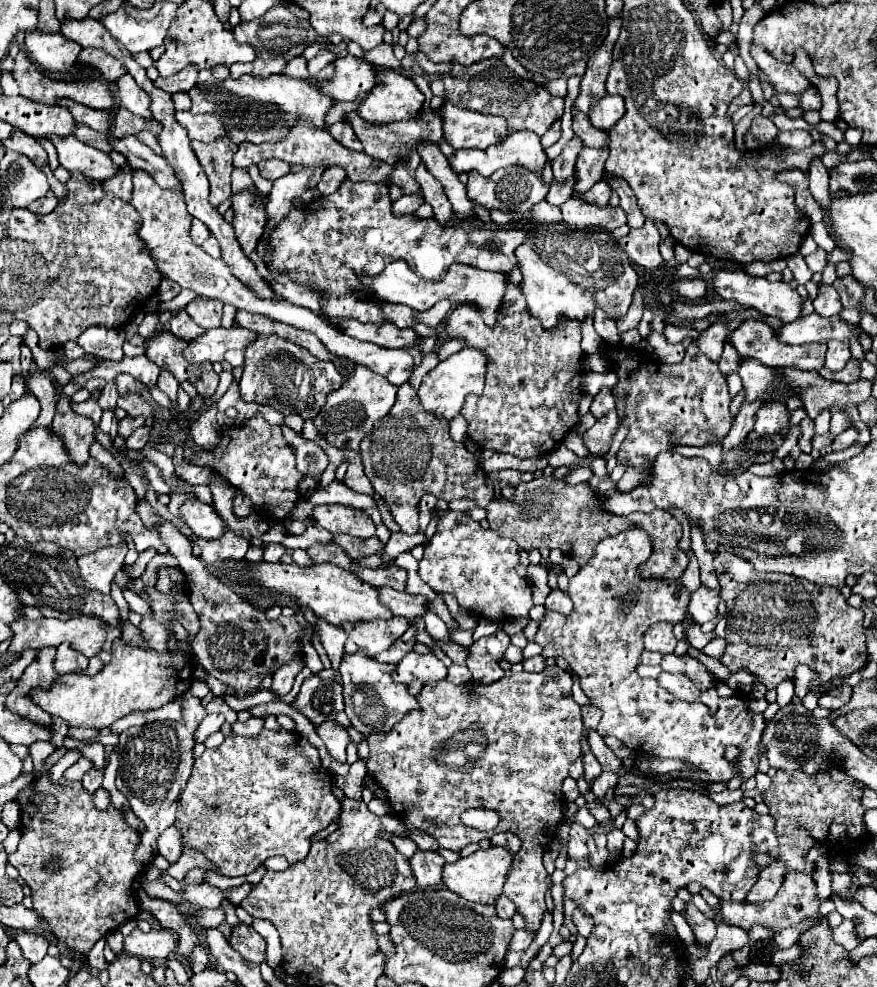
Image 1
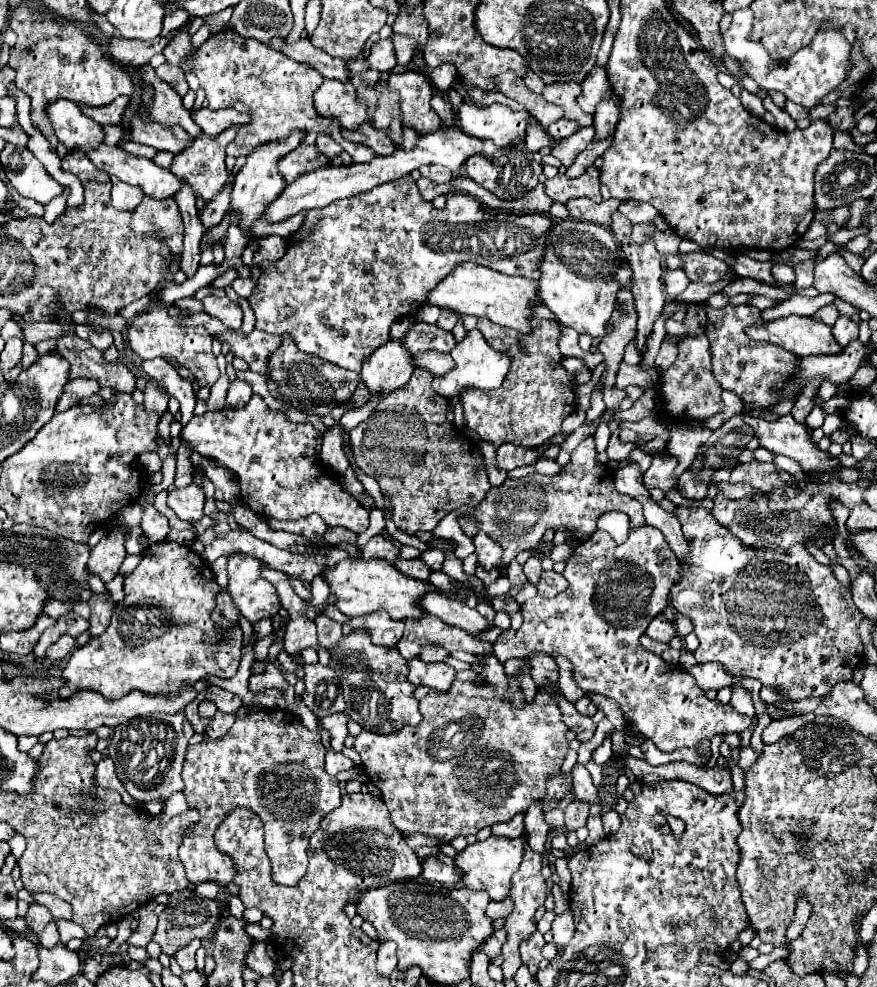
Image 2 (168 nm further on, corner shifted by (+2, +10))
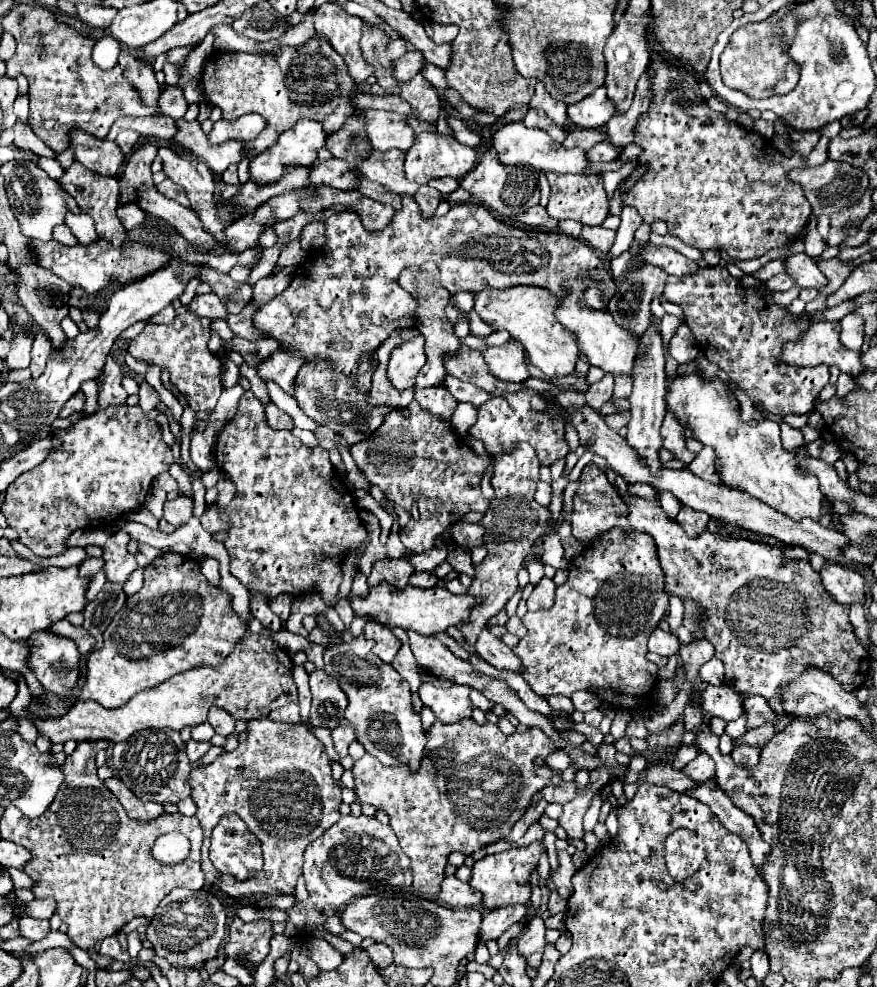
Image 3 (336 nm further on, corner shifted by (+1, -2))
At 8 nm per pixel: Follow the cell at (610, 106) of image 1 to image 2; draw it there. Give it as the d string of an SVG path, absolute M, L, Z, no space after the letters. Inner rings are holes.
M596 67L582 83L582 93L578 95L578 105L580 105L580 109L584 111L584 113L594 113L594 109L596 109L596 105L602 101L602 99L606 99L608 95L610 95L610 83L608 83L608 75L606 75L606 71L602 69L602 67Z

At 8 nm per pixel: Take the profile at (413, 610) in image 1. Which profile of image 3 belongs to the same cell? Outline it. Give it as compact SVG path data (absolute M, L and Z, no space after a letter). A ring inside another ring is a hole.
M487 627L481 631L475 649L485 661L495 665L497 669L517 671L517 667L521 667L521 663L517 661L517 655L513 655L513 651L507 645L503 645L503 641L495 637Z

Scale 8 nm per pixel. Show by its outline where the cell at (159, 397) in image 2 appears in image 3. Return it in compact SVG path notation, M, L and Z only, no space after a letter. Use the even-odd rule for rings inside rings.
M141 383L141 389L139 389L139 405L143 409L143 413L147 415L149 411L153 411L157 405L159 405L159 393L149 385L149 383Z

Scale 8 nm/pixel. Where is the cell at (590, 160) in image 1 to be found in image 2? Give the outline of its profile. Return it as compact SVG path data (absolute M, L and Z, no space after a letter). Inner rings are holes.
M612 91L612 95L608 99L604 99L604 103L600 103L600 107L596 107L594 113L594 127L596 127L596 137L594 141L606 139L614 129L616 123L620 119L620 101L616 99L616 93Z

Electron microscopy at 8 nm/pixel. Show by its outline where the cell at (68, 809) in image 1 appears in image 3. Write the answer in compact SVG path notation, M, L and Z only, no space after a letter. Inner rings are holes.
M93 741L93 743L77 745L73 755L69 755L65 759L65 763L61 765L63 783L55 795L55 801L41 817L29 819L13 805L7 805L5 813L1 817L1 839L19 843L31 851L31 859L23 867L23 871L35 881L31 891L39 899L43 899L43 897L55 899L55 903L57 903L55 913L61 917L63 923L69 925L69 939L73 941L73 945L77 945L81 949L91 949L91 947L95 947L95 943L103 941L105 937L119 933L121 927L135 917L141 917L141 915L153 917L155 909L159 907L159 903L171 889L185 887L185 889L197 891L205 885L205 877L201 875L199 849L201 849L201 841L203 841L203 831L201 831L199 819L185 817L181 813L175 813L175 815L165 813L165 815L155 817L149 823L129 819L127 811L123 811L117 797L97 777L95 755L107 747L109 747L109 741ZM171 831L181 831L183 835L187 835L187 839L191 841L191 851L185 861L175 863L175 865L163 865L153 857L151 849L159 835L165 835ZM91 901L95 903L95 909L107 909L107 913L91 913Z

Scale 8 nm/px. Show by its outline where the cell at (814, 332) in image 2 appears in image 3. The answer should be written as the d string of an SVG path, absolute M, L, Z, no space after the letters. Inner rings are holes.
M821 321L803 331L799 335L799 341L785 341L781 361L795 367L837 365L841 373L849 373L853 377L861 373L859 353L845 347L841 349L837 321Z

